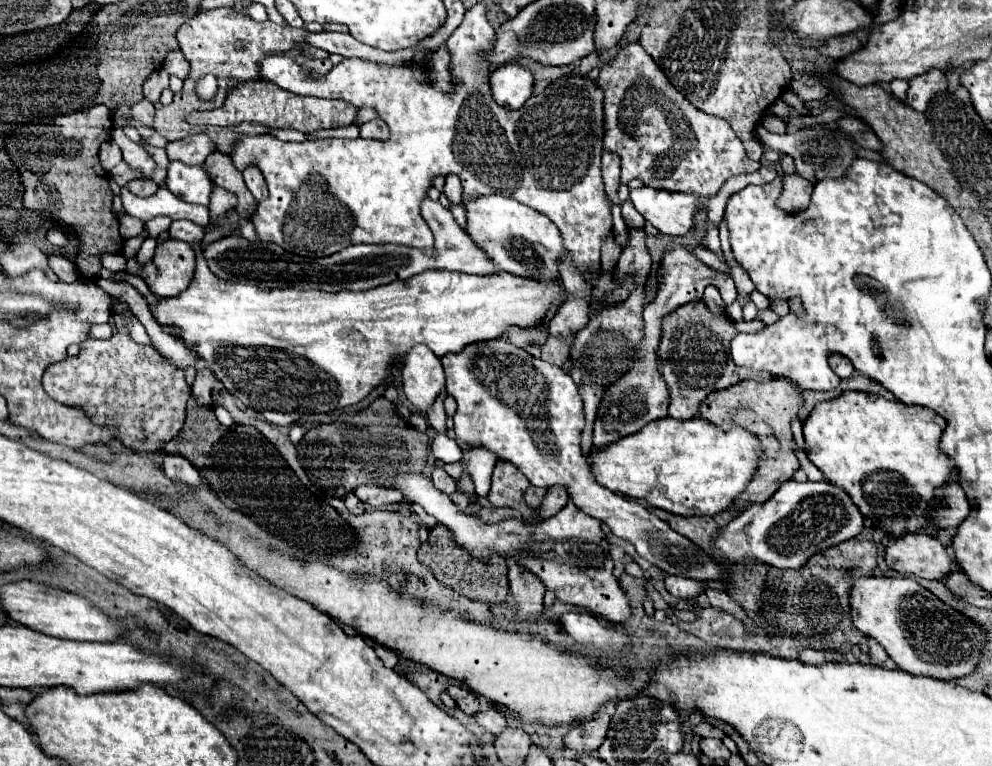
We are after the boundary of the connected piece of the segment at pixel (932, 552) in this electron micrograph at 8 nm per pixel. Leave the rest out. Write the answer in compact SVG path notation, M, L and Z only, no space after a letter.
M926 534L890 538L884 560L888 568L900 574L914 574L926 580L942 580L954 570L950 552L934 536Z

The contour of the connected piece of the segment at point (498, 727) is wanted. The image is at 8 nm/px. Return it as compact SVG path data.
M488 708L484 712L478 712L476 716L476 722L480 726L484 726L488 732L492 732L494 736L498 736L504 728L506 728L506 718L496 710L496 708Z

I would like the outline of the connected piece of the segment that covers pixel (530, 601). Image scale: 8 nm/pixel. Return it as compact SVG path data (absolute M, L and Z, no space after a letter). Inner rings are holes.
M506 558L508 564L508 580L510 592L516 596L518 602L518 618L536 618L542 612L542 598L544 598L544 584L536 580L534 572L520 568L516 560Z

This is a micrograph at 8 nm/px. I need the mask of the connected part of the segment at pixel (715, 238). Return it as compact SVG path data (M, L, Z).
M710 226L710 228L708 228L707 247L718 255L722 255L718 226Z

